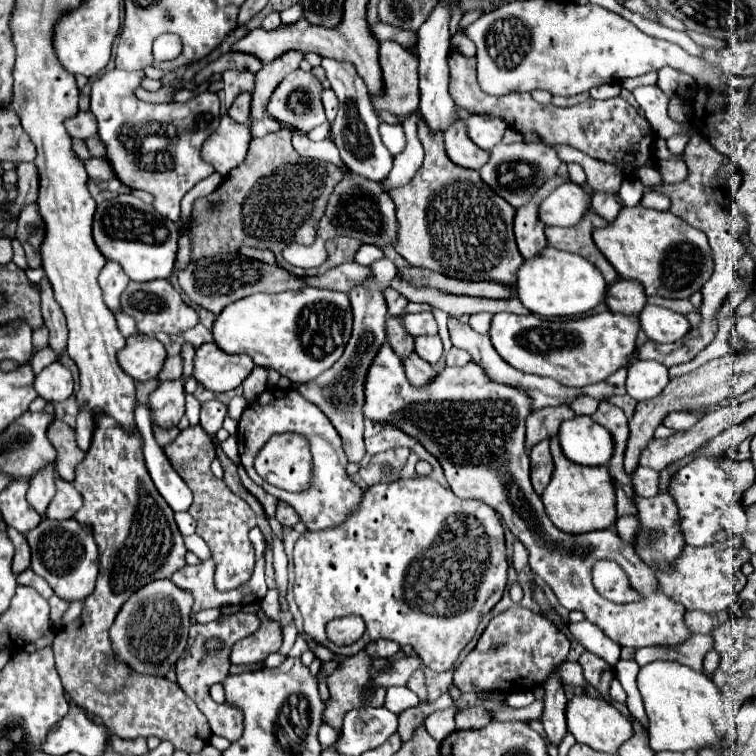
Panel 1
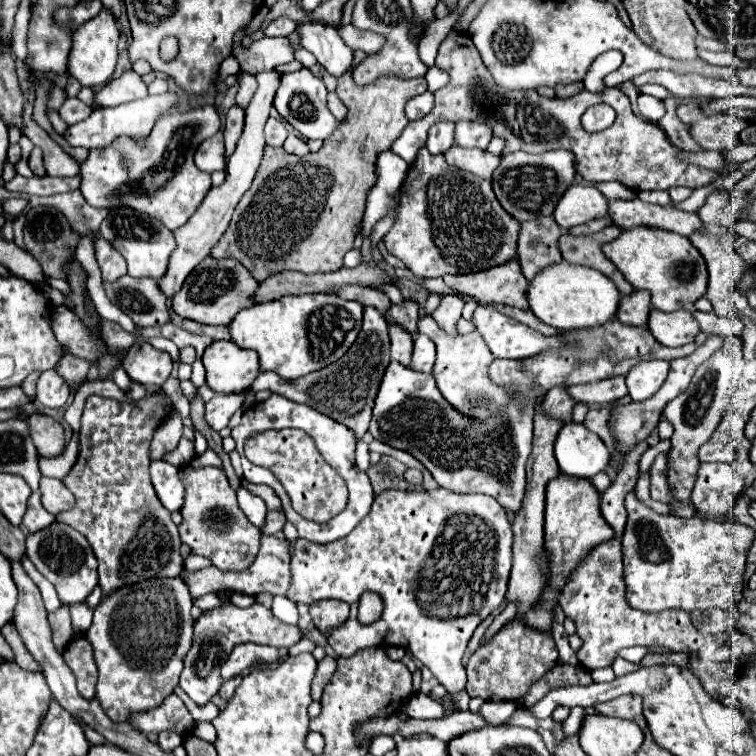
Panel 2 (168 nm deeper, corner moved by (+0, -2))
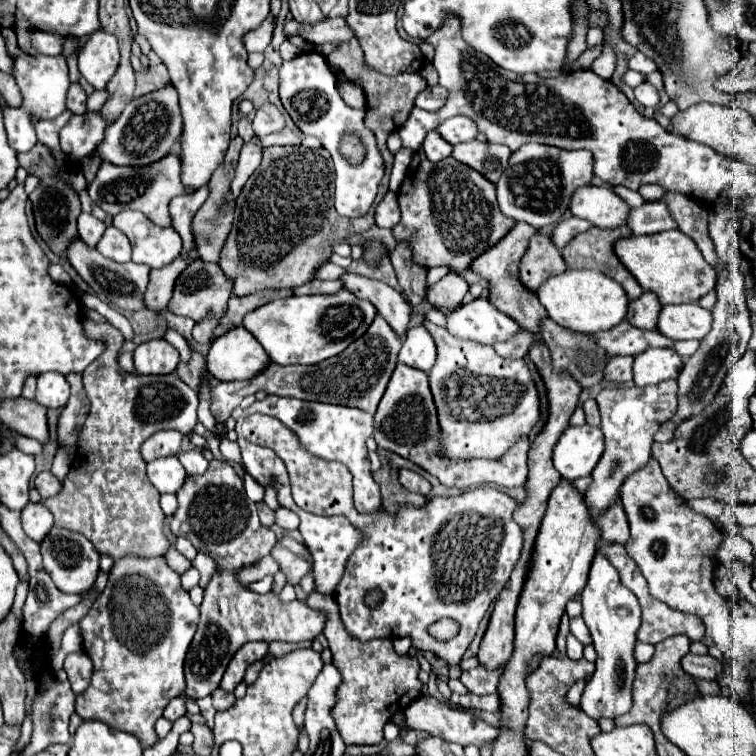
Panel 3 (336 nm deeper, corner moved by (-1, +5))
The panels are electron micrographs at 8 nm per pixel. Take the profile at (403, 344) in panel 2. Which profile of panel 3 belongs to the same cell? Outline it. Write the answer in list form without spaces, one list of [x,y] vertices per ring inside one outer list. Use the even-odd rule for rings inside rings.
[[[343,274],[339,278],[343,282],[343,288],[355,294],[357,298],[371,300],[371,304],[377,308],[377,312],[389,322],[389,326],[403,338],[407,334],[407,324],[411,316],[411,306],[401,296],[401,292],[393,290],[385,282],[371,280],[359,274]]]

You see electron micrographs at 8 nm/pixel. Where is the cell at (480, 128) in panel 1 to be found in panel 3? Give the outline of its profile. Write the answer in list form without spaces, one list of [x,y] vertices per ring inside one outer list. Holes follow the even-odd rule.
[[[455,116],[449,118],[447,122],[441,122],[435,132],[439,132],[439,136],[443,140],[447,140],[449,144],[459,144],[459,142],[469,142],[477,136],[477,126],[475,122],[471,122],[471,118],[465,116]]]

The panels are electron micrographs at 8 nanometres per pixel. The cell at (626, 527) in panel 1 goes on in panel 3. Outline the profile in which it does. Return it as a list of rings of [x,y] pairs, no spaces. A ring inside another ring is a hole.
[[[651,458],[651,462],[645,468],[641,468],[639,472],[633,472],[623,482],[623,486],[621,486],[621,504],[623,504],[623,510],[627,514],[629,526],[631,526],[631,538],[627,540],[625,550],[637,562],[637,566],[643,572],[643,576],[647,578],[651,596],[663,600],[673,610],[695,614],[699,618],[705,618],[717,606],[725,604],[725,598],[719,596],[715,592],[715,586],[713,586],[715,550],[721,546],[725,536],[723,536],[723,532],[719,528],[715,530],[715,524],[709,518],[705,518],[703,514],[693,512],[687,506],[687,500],[679,498],[679,494],[675,494],[671,490],[667,478],[661,474],[659,462],[655,462]]]

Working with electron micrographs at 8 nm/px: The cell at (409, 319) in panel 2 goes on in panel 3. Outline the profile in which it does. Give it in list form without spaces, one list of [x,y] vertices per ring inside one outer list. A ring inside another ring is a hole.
[[[397,242],[395,250],[391,254],[391,264],[395,268],[399,286],[405,294],[407,302],[413,308],[417,308],[427,292],[427,266],[413,262],[411,248],[407,242]]]

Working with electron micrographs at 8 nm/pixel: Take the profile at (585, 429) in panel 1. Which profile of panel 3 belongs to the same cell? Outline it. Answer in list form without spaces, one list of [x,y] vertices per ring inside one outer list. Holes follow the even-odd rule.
[[[569,426],[553,448],[553,466],[565,480],[589,476],[603,454],[601,428]]]

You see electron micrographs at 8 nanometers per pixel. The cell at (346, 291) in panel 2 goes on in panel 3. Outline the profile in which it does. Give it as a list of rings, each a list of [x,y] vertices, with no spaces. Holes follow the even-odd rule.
[[[311,280],[299,288],[293,290],[293,294],[301,296],[301,294],[335,294],[337,290],[341,290],[341,282],[333,280],[333,282],[323,282],[323,280]]]

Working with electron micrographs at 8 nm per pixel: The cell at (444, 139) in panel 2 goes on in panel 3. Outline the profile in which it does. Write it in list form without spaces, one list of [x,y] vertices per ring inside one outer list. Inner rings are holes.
[[[429,132],[423,142],[423,150],[431,162],[439,162],[439,160],[451,156],[453,146],[447,146],[447,142],[443,138],[439,138],[437,132]]]

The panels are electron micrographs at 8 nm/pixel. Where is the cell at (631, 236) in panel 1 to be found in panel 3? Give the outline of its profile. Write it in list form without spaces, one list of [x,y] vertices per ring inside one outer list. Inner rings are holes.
[[[681,230],[617,240],[615,254],[623,262],[623,266],[637,278],[641,288],[655,292],[663,306],[697,302],[699,298],[709,294],[717,282],[715,268],[705,262],[695,242],[689,236],[685,236]]]

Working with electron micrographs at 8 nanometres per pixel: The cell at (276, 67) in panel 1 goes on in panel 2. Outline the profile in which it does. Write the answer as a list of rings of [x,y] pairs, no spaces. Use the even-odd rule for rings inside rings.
[[[272,69],[272,71],[266,71],[266,73],[258,73],[256,79],[258,79],[258,91],[256,95],[252,97],[250,105],[246,107],[246,125],[244,125],[244,133],[236,145],[236,151],[230,155],[228,159],[228,169],[226,169],[226,181],[220,185],[220,187],[212,187],[210,193],[206,193],[202,205],[194,211],[194,215],[188,219],[188,223],[184,223],[182,227],[178,227],[174,231],[174,237],[176,237],[176,243],[178,247],[174,249],[174,253],[170,255],[170,265],[168,265],[168,271],[166,275],[158,281],[160,289],[164,291],[166,297],[172,297],[174,293],[178,293],[178,289],[182,287],[184,279],[188,277],[188,273],[204,259],[208,257],[210,249],[218,243],[218,239],[224,235],[224,231],[228,229],[228,223],[230,223],[230,217],[232,217],[232,211],[234,207],[238,205],[240,197],[248,191],[258,167],[260,167],[260,159],[262,159],[262,151],[264,151],[264,125],[270,117],[270,109],[272,109],[272,101],[274,101],[274,95],[278,91],[278,85],[280,85],[280,71],[278,69]]]

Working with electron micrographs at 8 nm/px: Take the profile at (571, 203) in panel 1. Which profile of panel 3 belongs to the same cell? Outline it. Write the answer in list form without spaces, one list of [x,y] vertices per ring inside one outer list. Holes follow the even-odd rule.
[[[587,186],[573,194],[569,210],[597,228],[613,230],[627,224],[629,204],[623,202],[623,198],[619,198],[609,186]]]

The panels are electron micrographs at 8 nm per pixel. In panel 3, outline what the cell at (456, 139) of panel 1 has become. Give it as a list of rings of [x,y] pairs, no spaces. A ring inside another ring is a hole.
[[[463,142],[453,148],[453,158],[471,166],[479,174],[483,174],[489,182],[497,182],[503,170],[507,168],[511,150],[501,144],[489,144],[489,142]]]

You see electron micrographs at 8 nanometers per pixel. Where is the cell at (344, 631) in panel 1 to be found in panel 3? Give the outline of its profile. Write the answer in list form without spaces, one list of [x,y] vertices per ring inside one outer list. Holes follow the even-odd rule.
[[[311,594],[307,604],[315,610],[327,612],[325,638],[333,652],[333,664],[343,676],[343,684],[337,690],[337,706],[333,708],[333,718],[343,736],[345,744],[379,744],[383,740],[383,726],[393,718],[393,714],[405,710],[415,698],[421,696],[419,660],[411,656],[399,656],[393,650],[391,640],[371,640],[359,642],[347,634],[341,622],[339,608],[333,596]]]

